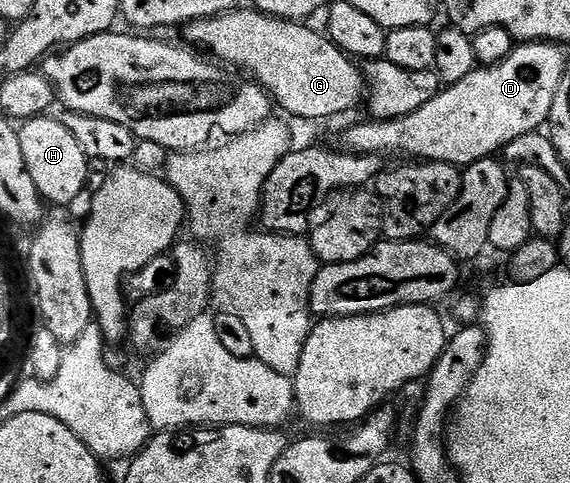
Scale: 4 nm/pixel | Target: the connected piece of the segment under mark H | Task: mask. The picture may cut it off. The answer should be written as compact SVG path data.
M51 115L29 117L18 125L20 147L24 151L24 163L28 163L28 175L32 175L32 183L47 201L55 201L55 206L66 207L82 193L86 185L86 152L76 143L76 135L67 127L65 120L58 121Z

